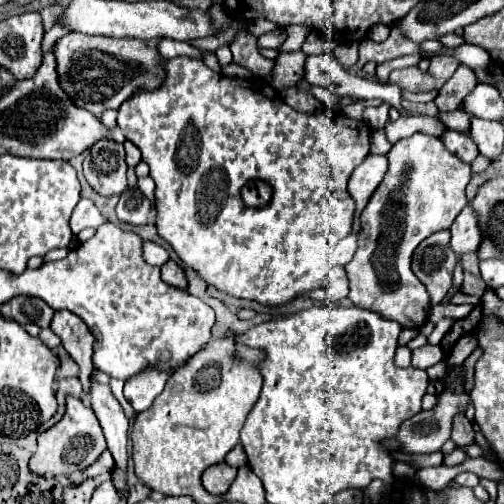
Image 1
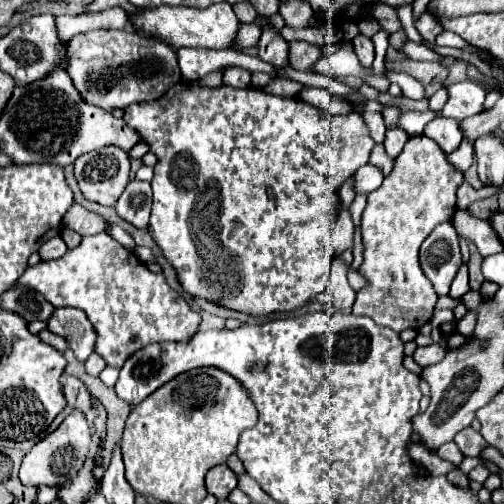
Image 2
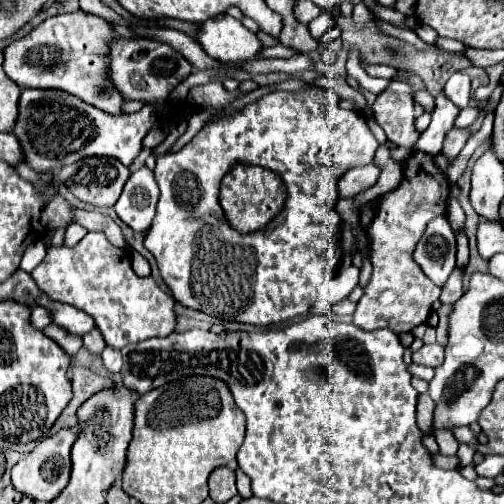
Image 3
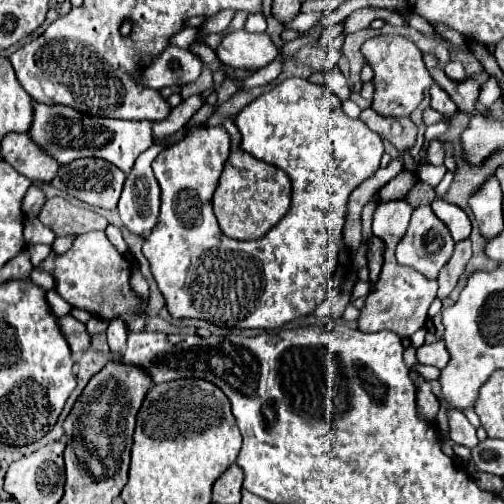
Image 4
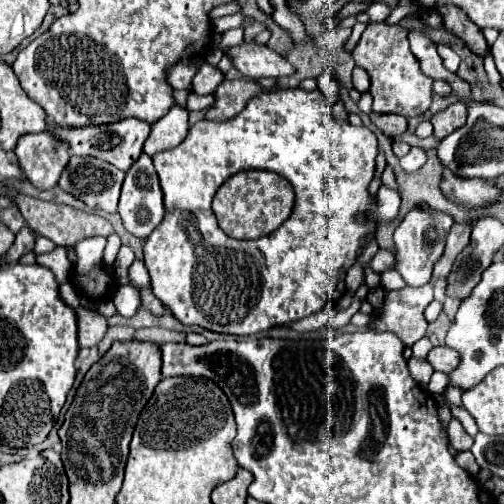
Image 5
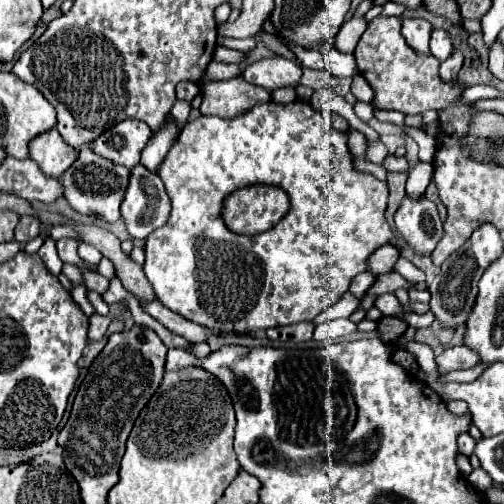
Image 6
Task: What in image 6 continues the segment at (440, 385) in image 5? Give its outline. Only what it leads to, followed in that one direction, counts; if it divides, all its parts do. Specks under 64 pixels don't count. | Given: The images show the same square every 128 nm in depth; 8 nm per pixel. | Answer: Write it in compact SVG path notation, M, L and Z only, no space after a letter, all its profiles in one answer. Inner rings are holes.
M482 364L476 365L473 368L453 371L440 376L440 381L442 383L459 382L459 383L470 383L476 380L478 376L486 369L486 366Z

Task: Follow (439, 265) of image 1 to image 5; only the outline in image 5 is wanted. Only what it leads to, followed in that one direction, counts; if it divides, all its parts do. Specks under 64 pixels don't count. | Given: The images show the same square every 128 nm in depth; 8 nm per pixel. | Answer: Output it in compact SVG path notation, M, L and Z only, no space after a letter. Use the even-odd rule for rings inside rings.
M414 208L402 218L402 222L394 232L394 242L396 242L396 270L406 280L406 284L420 286L432 278L434 264L444 254L446 238L452 224L454 220L448 214L436 210L422 210L422 208Z

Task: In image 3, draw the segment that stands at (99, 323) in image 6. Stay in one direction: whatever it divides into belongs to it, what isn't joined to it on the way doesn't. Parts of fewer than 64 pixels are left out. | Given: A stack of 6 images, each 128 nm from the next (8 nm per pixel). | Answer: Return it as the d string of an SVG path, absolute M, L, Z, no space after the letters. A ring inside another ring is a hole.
M56 324L46 326L42 332L44 332L46 336L50 336L50 338L52 338L66 354L70 354L70 356L74 356L74 354L80 350L80 346L82 346L82 338L80 338L80 336L68 334L66 330L62 330L62 328L56 326Z

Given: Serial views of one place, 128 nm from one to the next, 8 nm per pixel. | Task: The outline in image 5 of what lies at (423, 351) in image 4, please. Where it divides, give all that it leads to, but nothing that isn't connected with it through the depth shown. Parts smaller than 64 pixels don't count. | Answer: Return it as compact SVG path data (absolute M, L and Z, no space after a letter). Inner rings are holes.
M436 346L428 352L428 358L426 358L434 370L440 370L440 372L452 372L458 364L458 352L448 348L448 346Z

